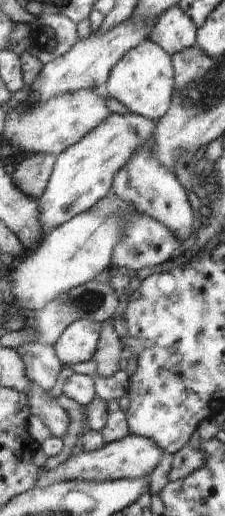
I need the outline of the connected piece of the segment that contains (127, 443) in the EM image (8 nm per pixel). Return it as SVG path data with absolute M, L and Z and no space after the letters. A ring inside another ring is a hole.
M129 434L122 440L105 443L98 451L80 451L66 459L64 463L56 465L54 469L40 467L36 487L48 488L50 485L62 483L62 481L104 481L118 479L140 479L150 476L162 459L163 451L152 439L148 437Z

